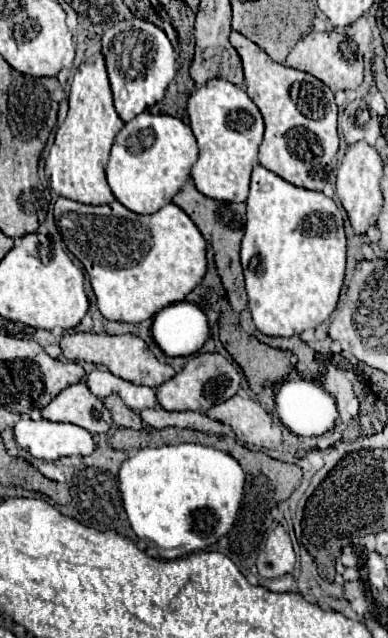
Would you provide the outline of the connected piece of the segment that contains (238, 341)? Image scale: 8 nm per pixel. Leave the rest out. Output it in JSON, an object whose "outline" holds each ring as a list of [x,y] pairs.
{"outline":[[[223,300],[223,304],[221,304],[219,338],[221,338],[223,348],[231,354],[231,358],[233,358],[233,360],[241,366],[241,370],[245,372],[245,378],[247,378],[247,382],[249,382],[249,386],[251,386],[251,390],[253,390],[255,394],[263,392],[263,388],[265,388],[267,382],[273,382],[273,384],[275,384],[275,382],[283,380],[283,378],[293,370],[291,360],[289,360],[289,358],[291,358],[291,352],[275,350],[275,348],[271,348],[271,346],[267,346],[267,344],[261,344],[257,338],[249,336],[247,332],[243,332],[241,326],[239,326],[237,316],[231,312],[231,308],[227,306],[225,300]]]}

